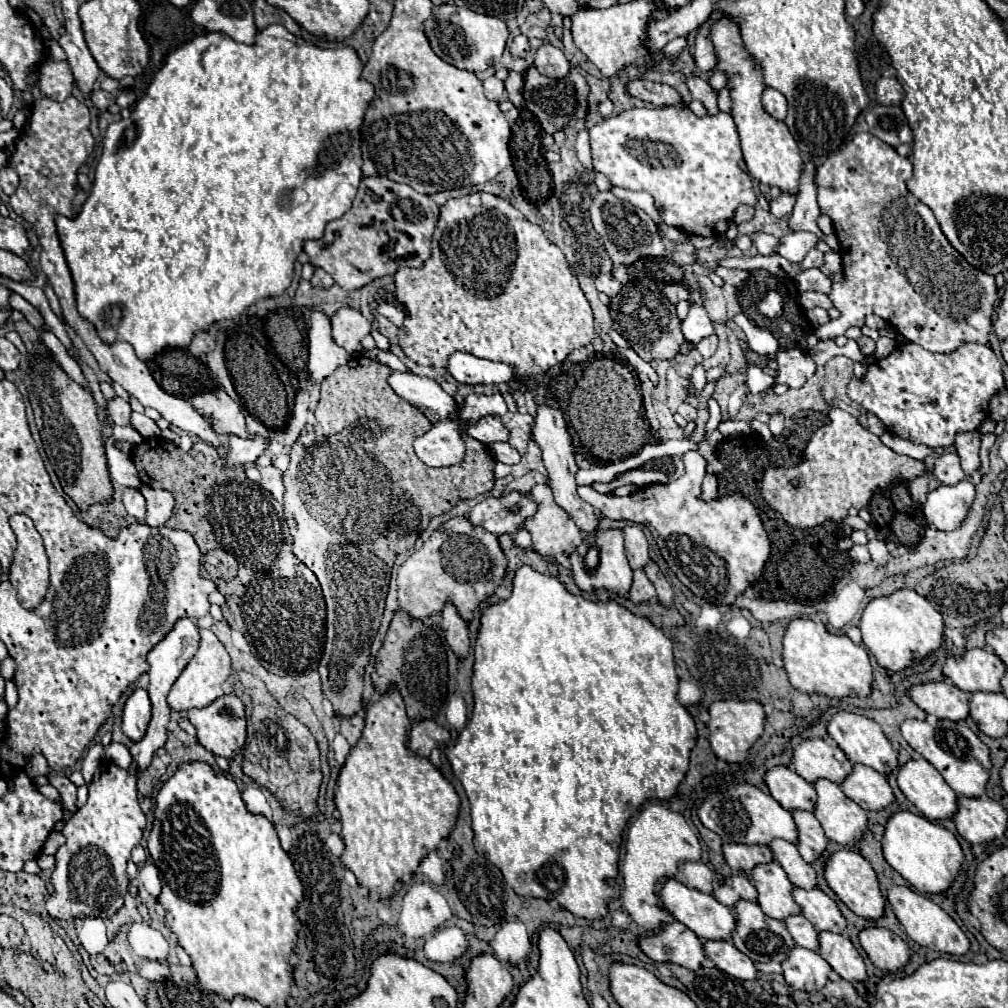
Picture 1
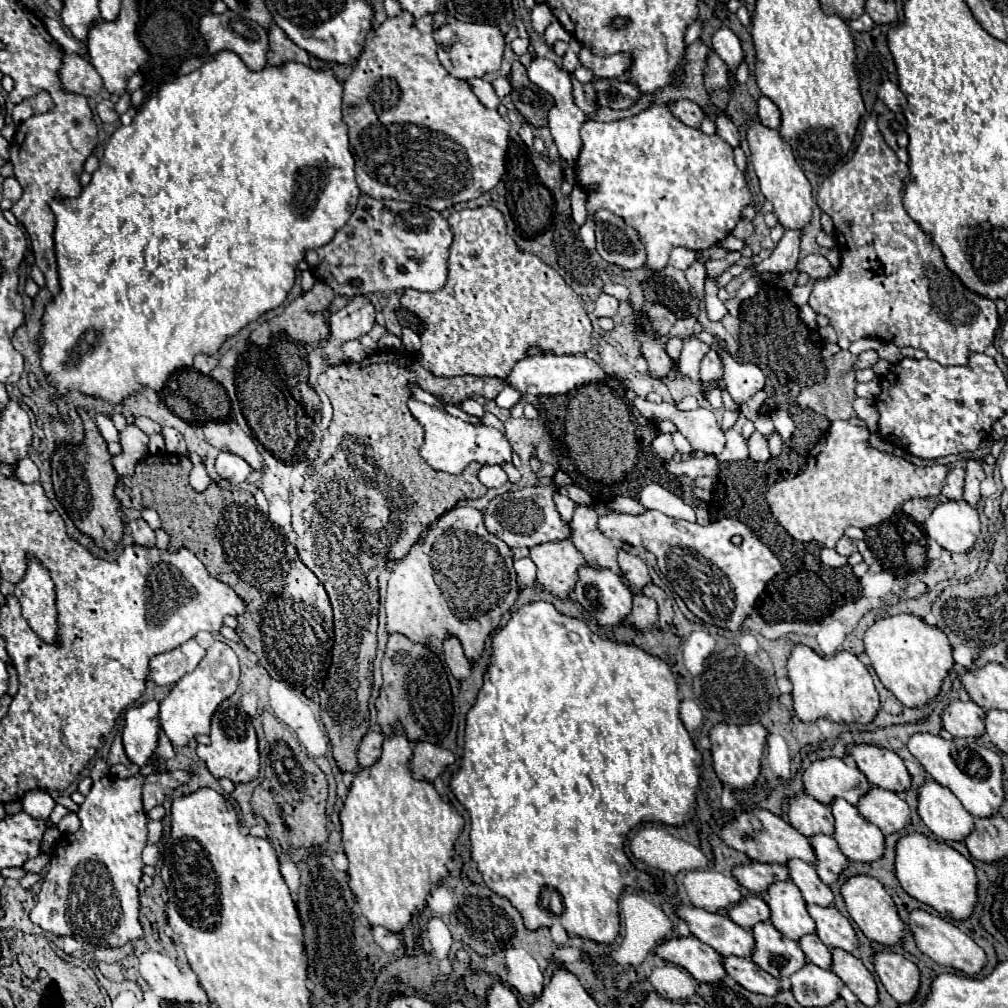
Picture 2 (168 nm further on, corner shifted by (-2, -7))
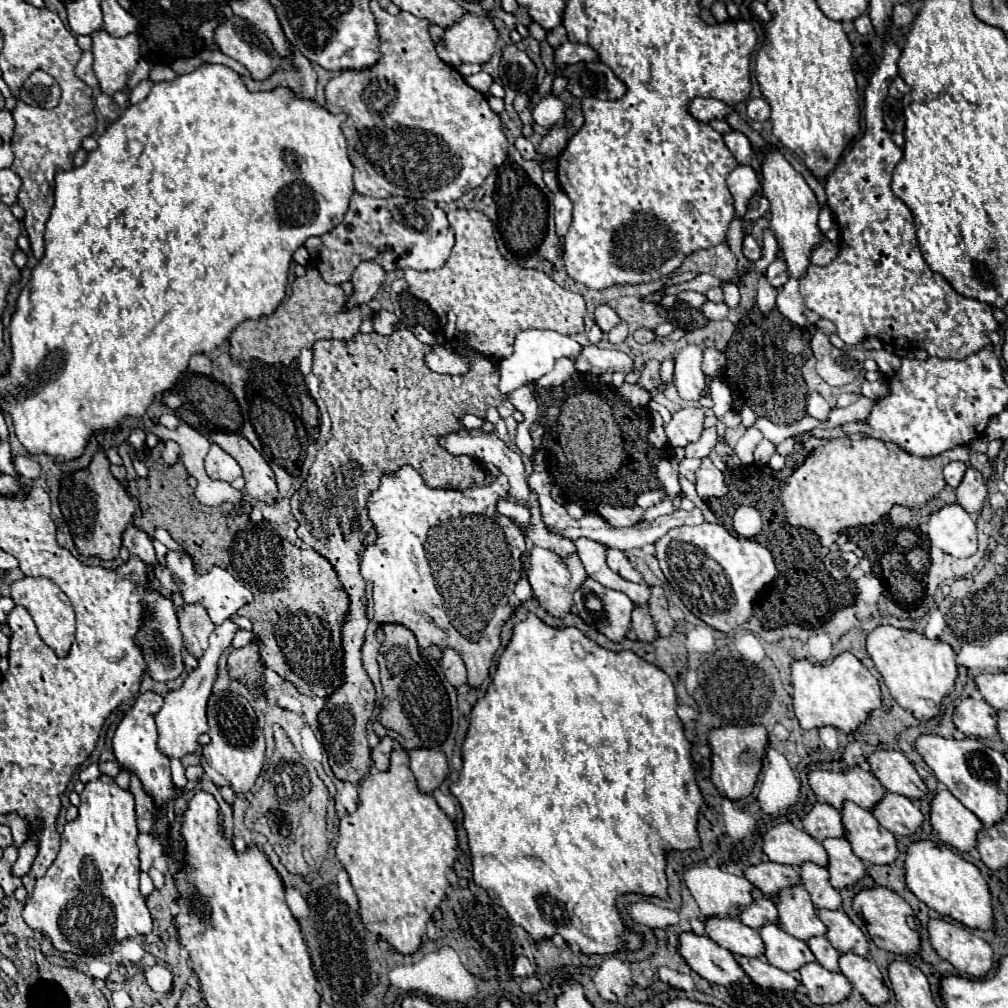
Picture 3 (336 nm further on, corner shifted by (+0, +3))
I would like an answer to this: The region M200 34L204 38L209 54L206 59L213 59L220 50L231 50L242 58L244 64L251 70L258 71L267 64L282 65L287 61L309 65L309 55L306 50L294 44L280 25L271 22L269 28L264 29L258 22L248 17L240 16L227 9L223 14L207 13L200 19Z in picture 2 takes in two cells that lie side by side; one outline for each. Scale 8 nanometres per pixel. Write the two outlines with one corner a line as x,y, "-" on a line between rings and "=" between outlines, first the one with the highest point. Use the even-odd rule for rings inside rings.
227,9
223,14
207,13
200,19
200,34
204,38
209,54
206,59
213,59
220,50
231,50
242,58
244,64
251,70
258,71
267,63
267,48
269,36
267,29
260,26
258,22
250,20
248,17
240,16
236,12
=
271,22
267,28
269,45
267,48
267,63
269,65
282,65
287,61
299,62
309,65
309,55
306,50
294,44
280,25

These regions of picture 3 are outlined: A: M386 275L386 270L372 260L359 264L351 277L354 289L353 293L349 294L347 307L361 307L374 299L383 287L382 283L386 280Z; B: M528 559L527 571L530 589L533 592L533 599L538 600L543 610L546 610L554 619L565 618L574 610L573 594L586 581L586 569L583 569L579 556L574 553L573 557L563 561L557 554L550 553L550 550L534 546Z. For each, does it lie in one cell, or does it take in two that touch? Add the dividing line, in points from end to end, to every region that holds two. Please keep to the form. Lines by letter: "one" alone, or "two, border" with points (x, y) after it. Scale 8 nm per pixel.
A: one
B: one

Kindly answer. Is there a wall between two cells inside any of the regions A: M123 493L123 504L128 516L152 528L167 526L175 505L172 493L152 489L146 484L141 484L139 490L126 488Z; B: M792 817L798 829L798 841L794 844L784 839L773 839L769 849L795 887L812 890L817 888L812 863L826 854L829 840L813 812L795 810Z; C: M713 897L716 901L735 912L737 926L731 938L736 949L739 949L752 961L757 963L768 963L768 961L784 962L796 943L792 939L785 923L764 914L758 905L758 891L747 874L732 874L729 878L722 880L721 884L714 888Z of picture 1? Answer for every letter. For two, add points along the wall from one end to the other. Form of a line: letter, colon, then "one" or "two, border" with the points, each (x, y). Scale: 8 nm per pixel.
A: two, border (139, 490), (146, 504), (145, 521)
B: two, border (796, 844), (800, 856), (811, 864)
C: two, border (756, 902), (754, 900), (741, 899), (734, 906), (734, 910)

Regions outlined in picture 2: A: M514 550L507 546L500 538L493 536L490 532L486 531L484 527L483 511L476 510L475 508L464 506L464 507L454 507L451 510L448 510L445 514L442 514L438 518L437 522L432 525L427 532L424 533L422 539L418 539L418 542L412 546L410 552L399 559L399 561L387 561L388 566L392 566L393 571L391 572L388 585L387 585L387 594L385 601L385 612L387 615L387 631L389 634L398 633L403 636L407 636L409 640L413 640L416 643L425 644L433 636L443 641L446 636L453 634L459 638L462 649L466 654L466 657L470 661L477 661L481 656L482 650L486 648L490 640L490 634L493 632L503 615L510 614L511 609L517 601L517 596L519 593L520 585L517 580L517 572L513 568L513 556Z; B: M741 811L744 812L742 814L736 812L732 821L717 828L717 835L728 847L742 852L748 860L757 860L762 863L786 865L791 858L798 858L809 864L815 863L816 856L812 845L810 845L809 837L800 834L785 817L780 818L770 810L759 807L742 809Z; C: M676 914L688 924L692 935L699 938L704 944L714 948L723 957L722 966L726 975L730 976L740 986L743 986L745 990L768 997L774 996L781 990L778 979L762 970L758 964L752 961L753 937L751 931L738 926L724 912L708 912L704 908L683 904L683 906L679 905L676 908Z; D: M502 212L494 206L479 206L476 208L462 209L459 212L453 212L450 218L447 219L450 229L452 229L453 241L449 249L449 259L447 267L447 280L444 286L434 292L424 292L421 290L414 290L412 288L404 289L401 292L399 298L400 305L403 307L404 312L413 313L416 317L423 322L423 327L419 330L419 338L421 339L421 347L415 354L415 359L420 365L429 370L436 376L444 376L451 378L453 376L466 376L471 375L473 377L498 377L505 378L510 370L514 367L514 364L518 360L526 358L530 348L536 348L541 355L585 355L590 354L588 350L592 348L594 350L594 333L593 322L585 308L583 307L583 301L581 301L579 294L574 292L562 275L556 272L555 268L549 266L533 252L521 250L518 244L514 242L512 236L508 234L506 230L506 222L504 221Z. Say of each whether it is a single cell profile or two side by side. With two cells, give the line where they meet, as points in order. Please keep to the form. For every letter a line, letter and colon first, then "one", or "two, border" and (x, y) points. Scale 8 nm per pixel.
A: one
B: one
C: two, border (723, 957), (728, 955), (750, 957)
D: one

